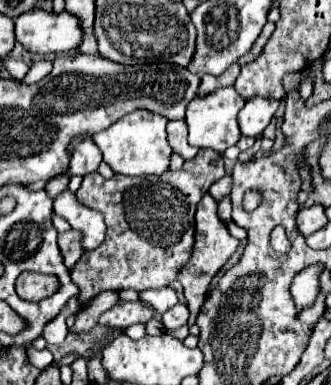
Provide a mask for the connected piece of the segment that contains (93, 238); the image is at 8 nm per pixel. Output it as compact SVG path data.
M64 190L62 194L58 194L52 206L54 206L54 212L64 208L64 212L58 216L68 220L72 228L78 228L84 234L84 240L82 240L84 250L94 250L102 244L106 236L106 224L104 224L104 216L98 210L90 210L88 206L80 204L70 190Z

